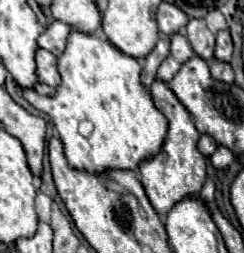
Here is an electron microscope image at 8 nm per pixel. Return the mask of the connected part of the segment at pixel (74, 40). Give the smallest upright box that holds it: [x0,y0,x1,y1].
[22,29,168,173]

